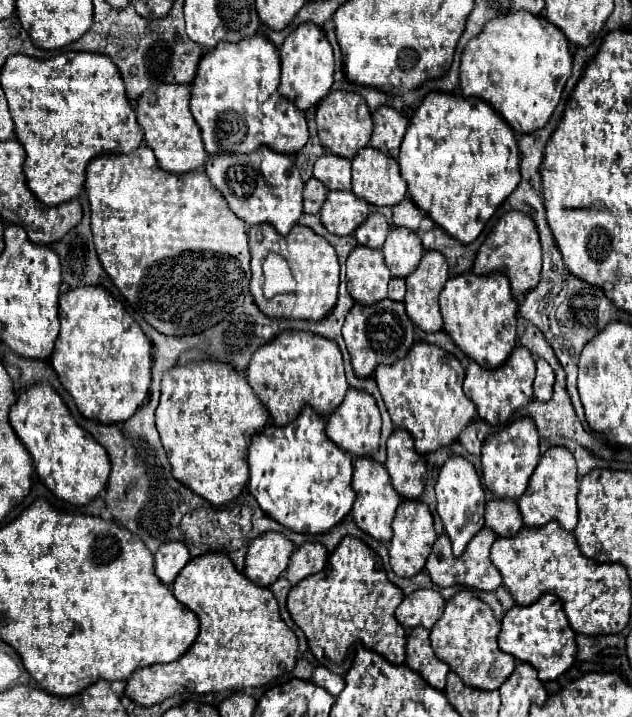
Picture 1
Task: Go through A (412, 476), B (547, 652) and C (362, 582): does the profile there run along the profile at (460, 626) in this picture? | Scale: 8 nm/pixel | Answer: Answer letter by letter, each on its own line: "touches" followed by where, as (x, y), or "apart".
A: apart
B: touches (501, 649)
C: apart

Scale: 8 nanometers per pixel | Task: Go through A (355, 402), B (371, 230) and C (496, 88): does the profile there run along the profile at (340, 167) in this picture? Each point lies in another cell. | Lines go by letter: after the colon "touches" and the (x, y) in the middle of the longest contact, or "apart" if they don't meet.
A: apart
B: apart
C: apart

